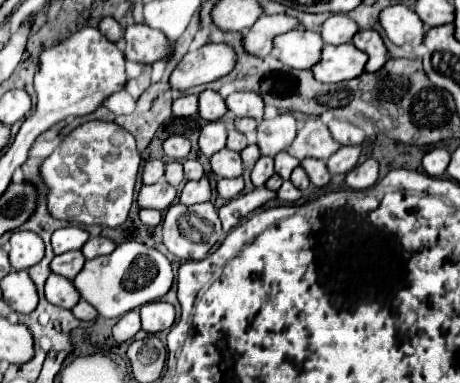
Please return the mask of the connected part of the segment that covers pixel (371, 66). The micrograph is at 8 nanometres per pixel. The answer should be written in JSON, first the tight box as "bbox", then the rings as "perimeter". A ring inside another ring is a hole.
{"bbox":[352,30,388,72],"perimeter":[[[360,30],[354,36],[352,44],[370,56],[366,72],[378,72],[380,68],[384,68],[384,62],[388,60],[388,50],[384,46],[382,36],[376,30]]]}

